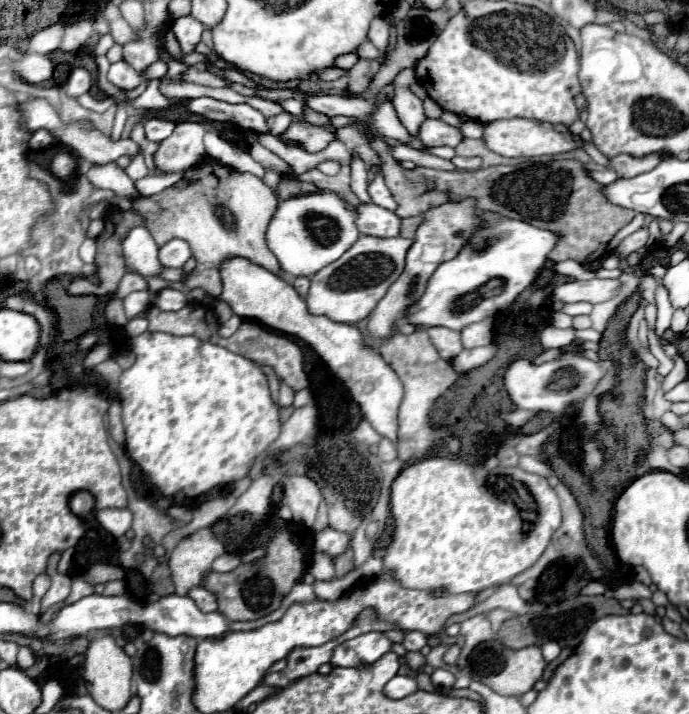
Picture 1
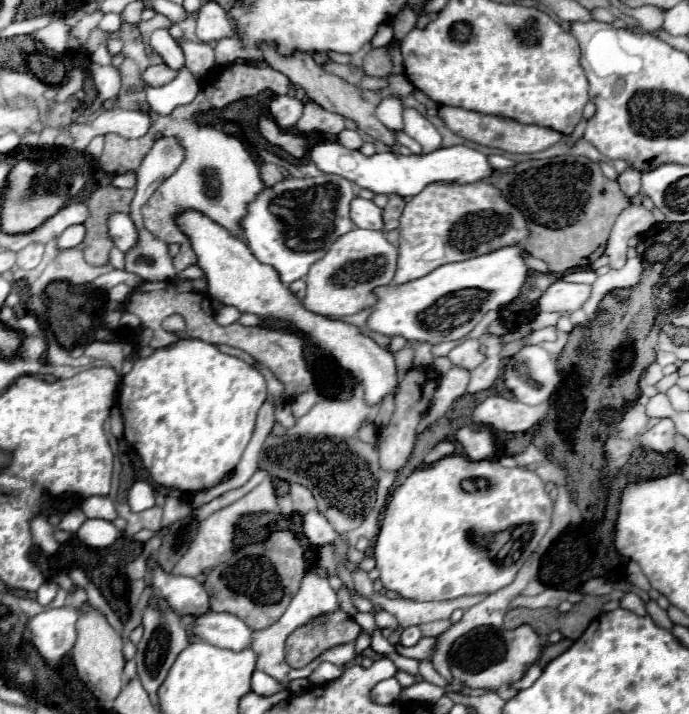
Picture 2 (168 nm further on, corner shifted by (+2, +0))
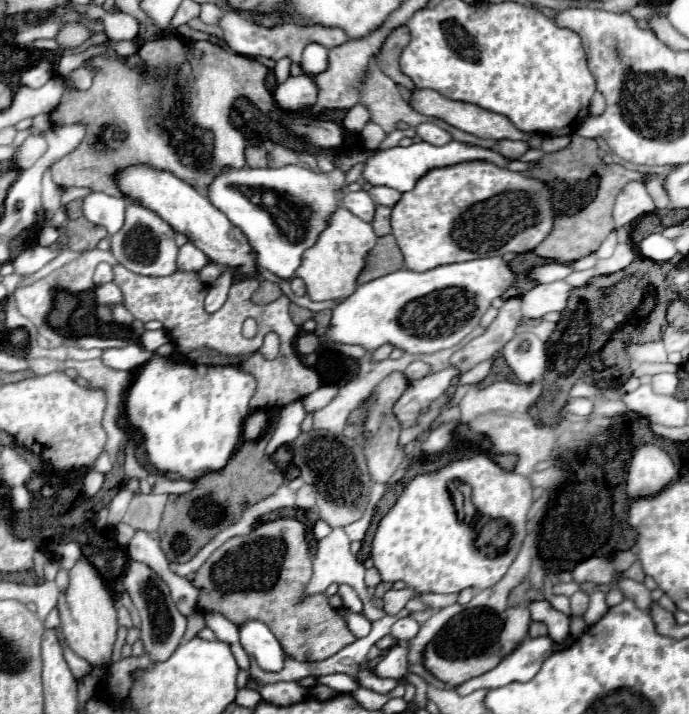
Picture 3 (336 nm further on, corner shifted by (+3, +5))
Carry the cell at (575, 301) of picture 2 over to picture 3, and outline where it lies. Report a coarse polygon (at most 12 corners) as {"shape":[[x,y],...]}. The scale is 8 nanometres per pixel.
{"shape":[[536,285],[522,297],[524,317],[564,311],[574,287]]}

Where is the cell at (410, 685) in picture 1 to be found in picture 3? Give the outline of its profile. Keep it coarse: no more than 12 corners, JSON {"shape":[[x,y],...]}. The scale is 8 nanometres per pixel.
{"shape":[[526,637],[494,671],[454,691],[498,689],[530,681],[552,655],[550,637]]}

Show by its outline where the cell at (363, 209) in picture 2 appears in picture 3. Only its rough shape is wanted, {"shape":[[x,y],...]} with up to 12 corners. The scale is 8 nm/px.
{"shape":[[368,191],[346,193],[342,207],[372,221],[376,205]]}

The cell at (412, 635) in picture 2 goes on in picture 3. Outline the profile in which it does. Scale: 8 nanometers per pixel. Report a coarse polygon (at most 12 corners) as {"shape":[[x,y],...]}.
{"shape":[[412,617],[392,625],[392,637],[412,641],[420,625]]}

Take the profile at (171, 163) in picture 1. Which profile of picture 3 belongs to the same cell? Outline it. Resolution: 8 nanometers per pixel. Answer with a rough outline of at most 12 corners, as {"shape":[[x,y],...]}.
{"shape":[[142,205],[110,237],[132,273],[176,271],[174,229]]}

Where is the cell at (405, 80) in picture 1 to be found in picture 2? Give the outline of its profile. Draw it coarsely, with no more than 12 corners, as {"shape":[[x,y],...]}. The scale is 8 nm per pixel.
{"shape":[[417,110],[403,112],[405,134],[423,152],[441,148],[441,134]]}

